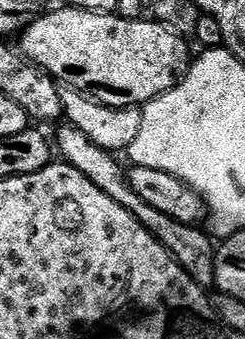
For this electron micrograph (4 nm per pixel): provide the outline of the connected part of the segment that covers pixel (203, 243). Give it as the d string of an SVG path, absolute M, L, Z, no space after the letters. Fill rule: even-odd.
M64 123L62 127L63 129L53 136L53 140L57 145L58 155L59 152L63 155L60 157L65 163L81 170L81 174L85 174L85 178L89 178L89 182L93 182L97 190L109 194L109 198L113 198L117 206L125 206L125 210L129 210L129 214L133 214L133 218L137 218L137 222L141 222L141 226L145 226L145 230L149 230L149 234L153 234L153 238L157 238L157 242L165 246L167 253L179 263L181 270L189 274L189 278L193 278L193 282L197 282L205 290L210 289L215 282L217 251L212 237L202 227L182 224L169 218L169 214L161 214L161 210L153 210L149 202L144 202L142 198L137 198L137 194L133 194L133 186L129 186L127 172L119 165L120 157L116 153L101 150L97 142L89 142L88 136L81 134L81 130L77 130L71 124Z

